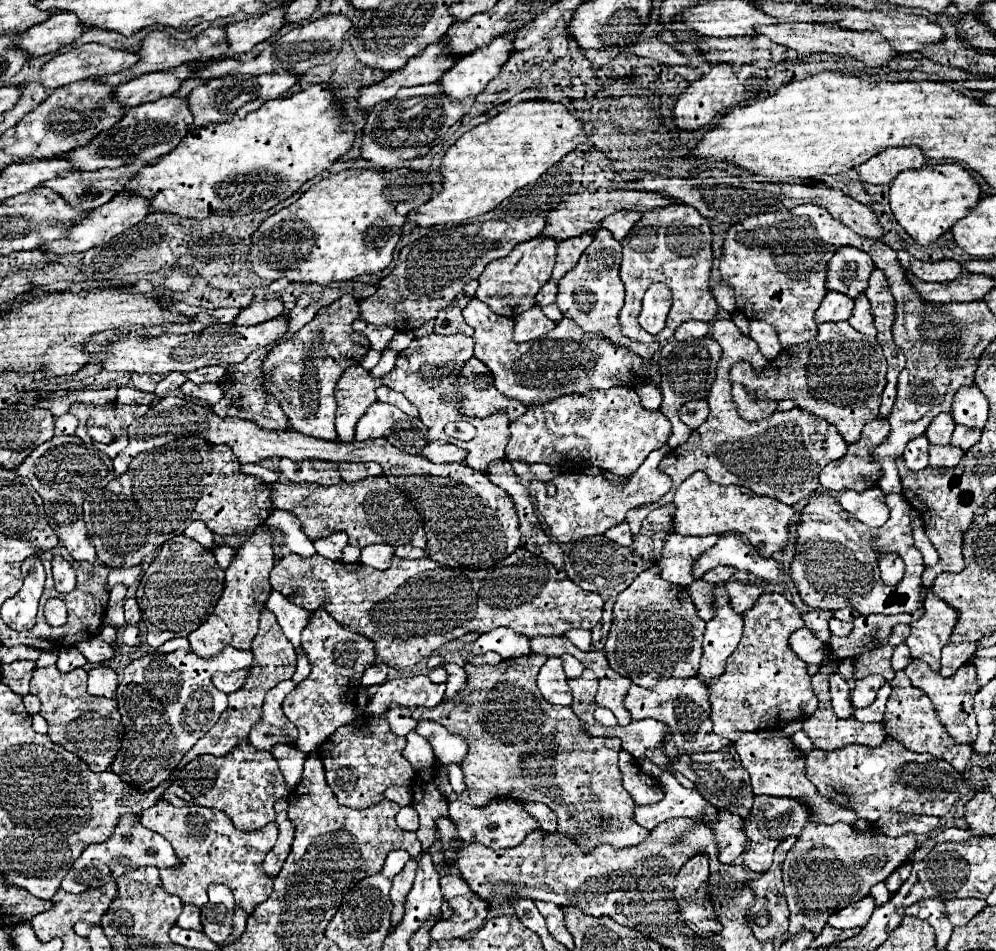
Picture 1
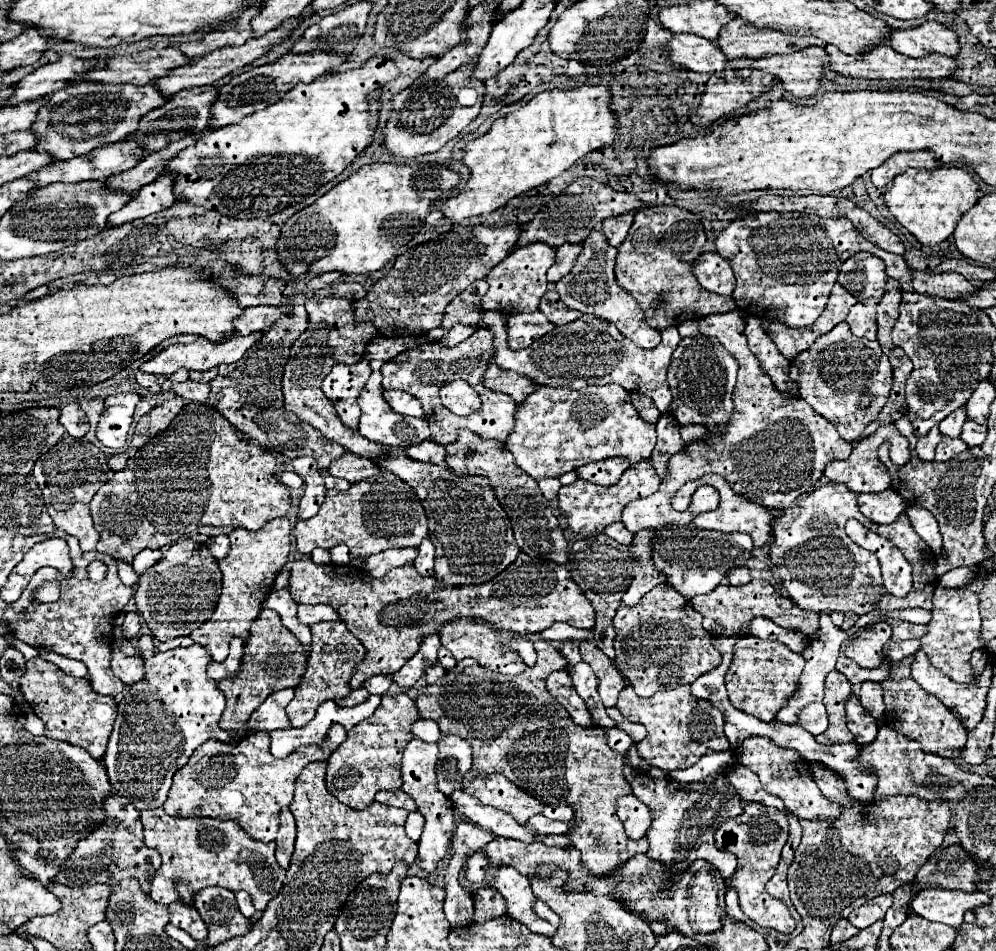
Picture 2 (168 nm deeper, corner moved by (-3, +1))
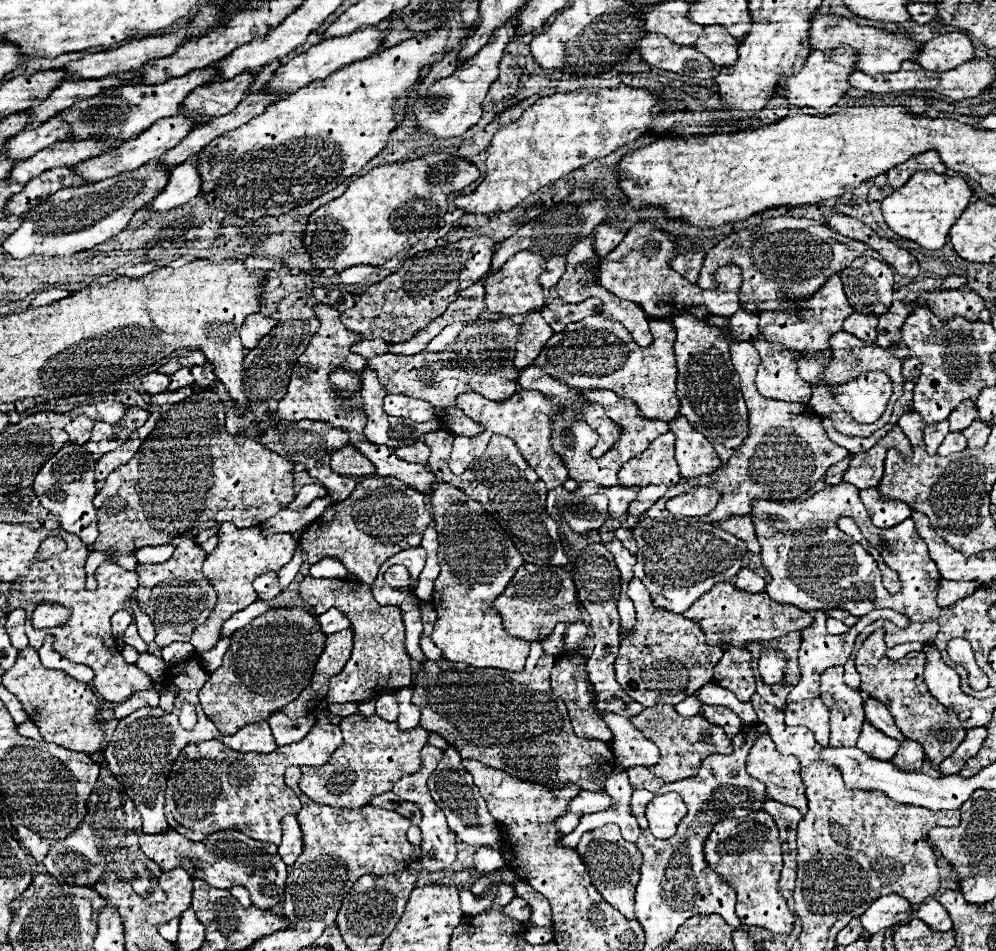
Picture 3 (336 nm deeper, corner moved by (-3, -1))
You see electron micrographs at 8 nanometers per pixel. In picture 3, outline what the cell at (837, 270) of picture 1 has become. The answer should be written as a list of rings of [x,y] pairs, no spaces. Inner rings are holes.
[[[862,255],[854,259],[840,277],[846,297],[858,313],[882,315],[890,309],[894,293],[894,271],[890,265],[870,255]]]

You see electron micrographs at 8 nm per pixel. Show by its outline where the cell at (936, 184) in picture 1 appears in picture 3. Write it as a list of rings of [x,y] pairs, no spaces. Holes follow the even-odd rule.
[[[916,171],[902,187],[882,201],[882,215],[886,225],[924,249],[940,249],[946,243],[950,225],[968,207],[972,191],[960,175],[938,175],[934,171]]]

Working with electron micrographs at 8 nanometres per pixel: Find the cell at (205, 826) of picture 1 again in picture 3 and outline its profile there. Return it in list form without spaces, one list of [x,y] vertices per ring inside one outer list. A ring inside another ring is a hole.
[[[168,829],[168,833],[142,833],[140,849],[160,865],[162,871],[172,871],[182,867],[192,879],[202,879],[212,887],[230,889],[232,885],[242,885],[250,891],[250,899],[260,909],[272,909],[282,901],[288,867],[280,859],[276,845],[260,843],[250,839],[236,829],[216,831],[208,835],[204,841],[188,841],[184,835],[176,833],[176,829]]]

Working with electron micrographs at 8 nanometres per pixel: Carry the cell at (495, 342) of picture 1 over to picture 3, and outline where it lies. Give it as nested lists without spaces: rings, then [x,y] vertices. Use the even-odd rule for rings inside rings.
[[[600,315],[586,317],[562,333],[554,333],[546,347],[536,357],[534,365],[544,369],[550,377],[556,377],[556,381],[564,381],[568,387],[576,389],[610,389],[620,397],[630,397],[644,417],[648,419],[660,419],[660,421],[672,421],[678,415],[680,401],[676,397],[676,361],[674,361],[674,339],[676,339],[676,327],[665,320],[651,320],[651,332],[654,335],[652,345],[638,347],[628,333],[628,329],[622,323],[616,323],[614,319],[604,319]]]

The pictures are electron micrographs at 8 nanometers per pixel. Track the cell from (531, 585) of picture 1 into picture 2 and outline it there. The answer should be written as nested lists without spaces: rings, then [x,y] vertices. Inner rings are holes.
[[[524,553],[492,581],[476,587],[448,587],[448,591],[438,591],[436,579],[422,577],[414,567],[394,567],[382,579],[374,579],[358,567],[316,565],[310,557],[300,557],[290,571],[288,591],[296,603],[332,605],[348,629],[362,641],[366,655],[352,671],[350,689],[360,689],[374,675],[396,673],[418,653],[426,633],[440,631],[448,619],[460,615],[488,621],[496,629],[518,635],[542,633],[556,621],[566,621],[578,629],[594,627],[594,607],[576,587],[570,571],[564,565],[538,561]]]

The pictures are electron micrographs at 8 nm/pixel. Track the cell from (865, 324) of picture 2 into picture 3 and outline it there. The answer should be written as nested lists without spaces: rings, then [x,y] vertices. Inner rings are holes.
[[[852,313],[850,317],[844,319],[844,331],[852,333],[854,337],[862,341],[876,341],[876,325],[878,317],[876,315],[864,315],[864,313]]]

